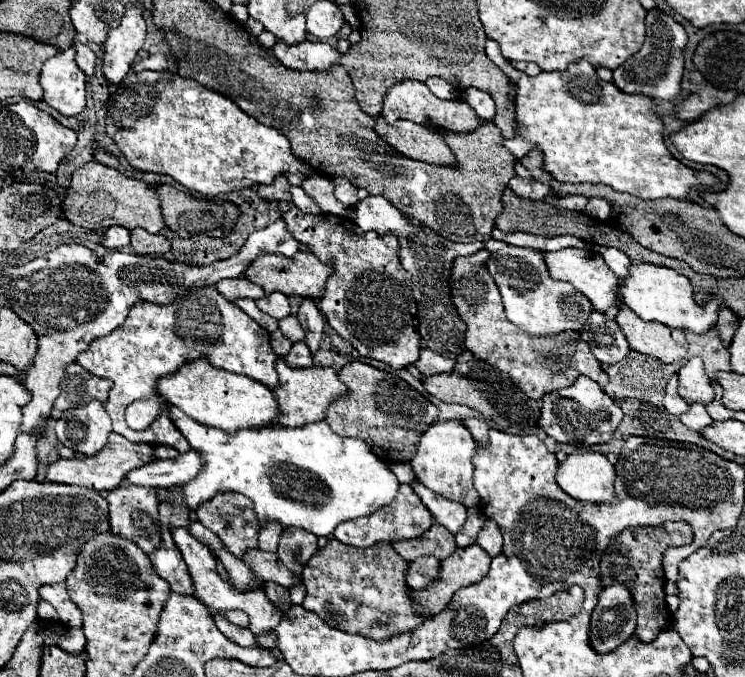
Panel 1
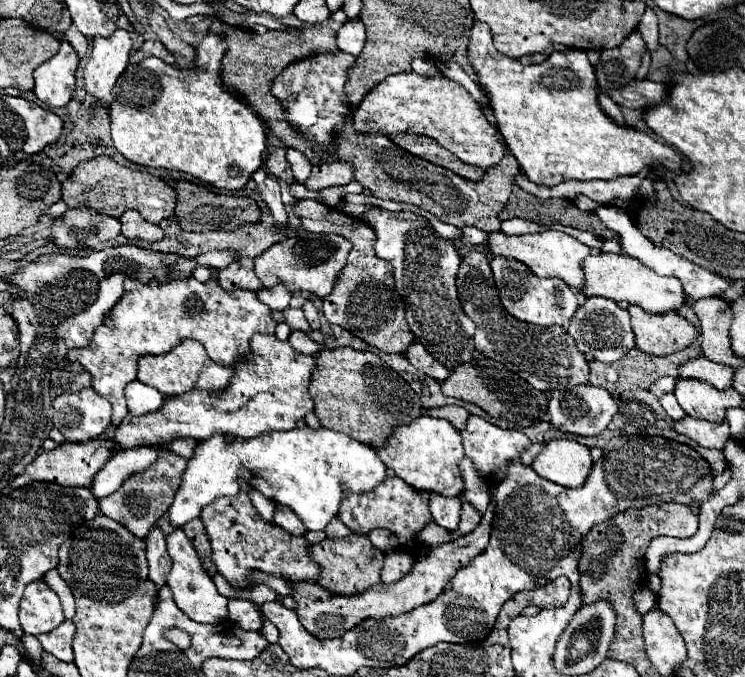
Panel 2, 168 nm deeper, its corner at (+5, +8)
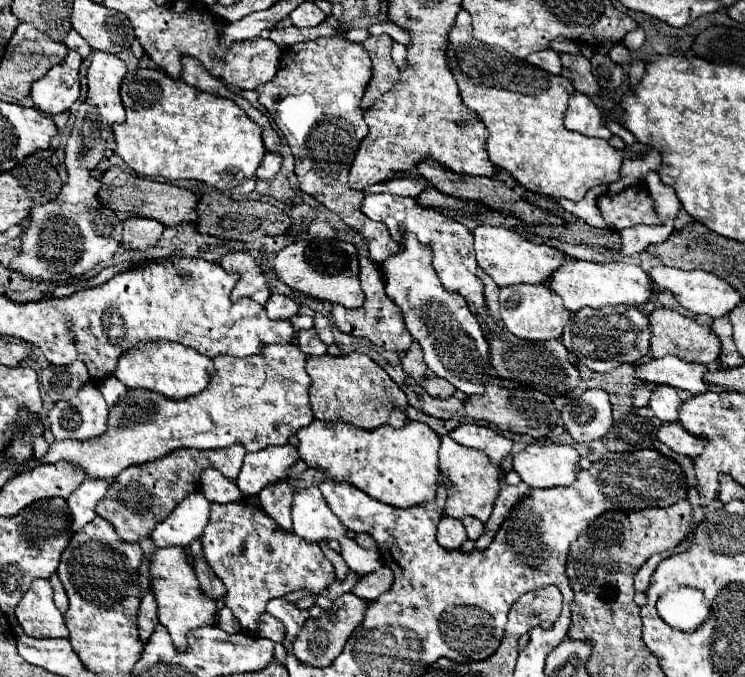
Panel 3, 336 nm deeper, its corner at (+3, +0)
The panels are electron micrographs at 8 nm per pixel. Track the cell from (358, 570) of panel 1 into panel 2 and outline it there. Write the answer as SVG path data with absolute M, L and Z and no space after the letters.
M348 535L342 539L324 539L318 545L312 545L308 549L308 555L312 561L320 565L320 577L316 583L320 583L324 589L336 595L360 595L372 585L380 585L380 571L384 563L384 553L376 549L366 535Z

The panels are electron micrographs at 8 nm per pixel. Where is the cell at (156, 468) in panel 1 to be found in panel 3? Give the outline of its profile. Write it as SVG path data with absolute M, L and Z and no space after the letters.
M84 481L82 487L78 487L68 499L68 507L70 507L70 519L72 519L72 533L82 531L82 527L86 523L90 523L96 517L96 503L106 495L108 489L108 481Z

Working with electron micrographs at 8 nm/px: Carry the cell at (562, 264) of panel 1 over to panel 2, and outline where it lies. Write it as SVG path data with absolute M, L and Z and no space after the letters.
M548 229L538 235L520 235L520 237L516 237L516 235L508 237L508 235L496 231L496 233L490 233L488 245L494 255L512 257L512 259L526 263L538 277L558 277L558 279L564 279L574 291L584 289L584 269L580 269L580 265L584 263L584 257L590 255L590 247L562 231Z

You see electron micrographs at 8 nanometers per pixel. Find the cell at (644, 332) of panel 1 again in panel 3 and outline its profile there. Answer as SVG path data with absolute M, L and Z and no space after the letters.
M654 309L650 313L650 325L652 325L652 343L650 343L652 357L674 355L674 357L678 357L682 361L702 363L702 365L718 361L720 341L716 339L714 331L708 325L700 325L694 319L684 317L674 309Z

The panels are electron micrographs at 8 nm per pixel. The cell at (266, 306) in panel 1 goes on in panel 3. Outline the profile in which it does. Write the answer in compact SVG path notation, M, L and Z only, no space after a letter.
M272 295L266 303L266 313L270 319L290 319L298 313L300 305L286 295Z

